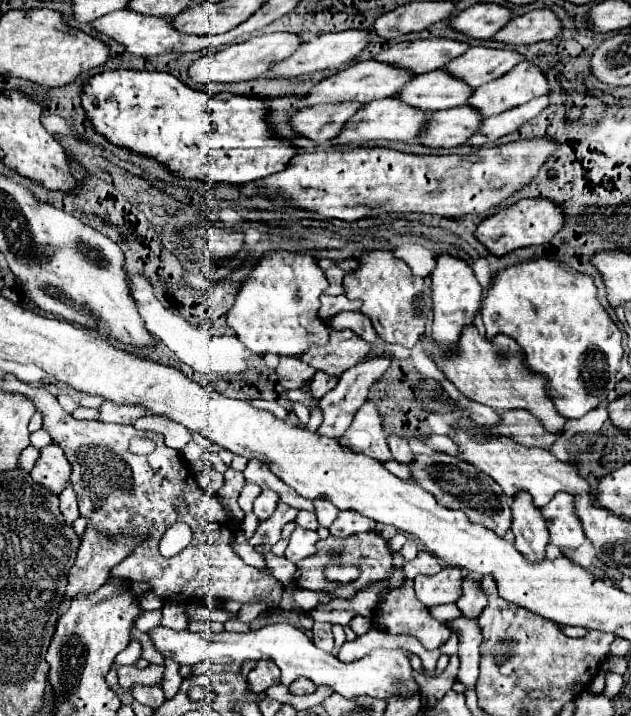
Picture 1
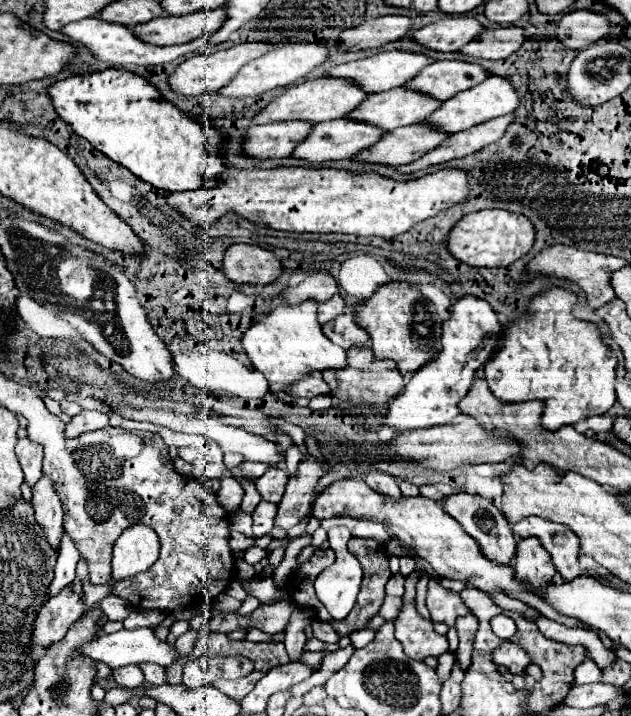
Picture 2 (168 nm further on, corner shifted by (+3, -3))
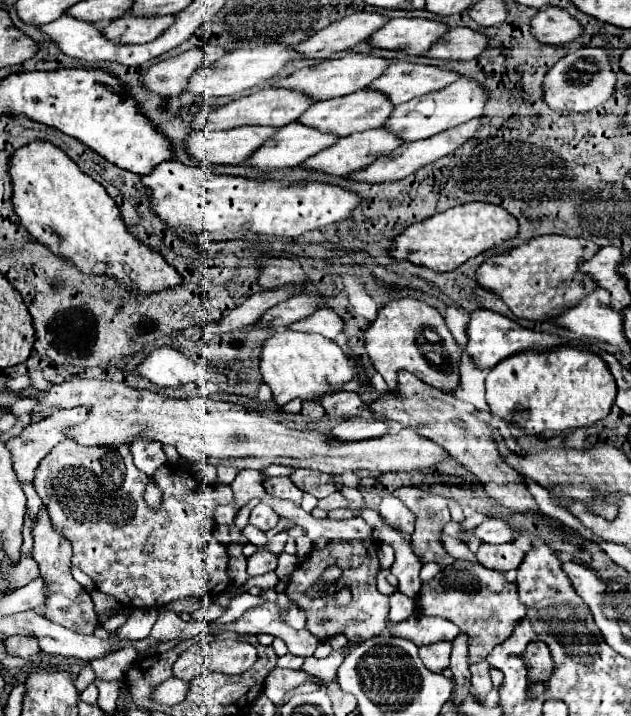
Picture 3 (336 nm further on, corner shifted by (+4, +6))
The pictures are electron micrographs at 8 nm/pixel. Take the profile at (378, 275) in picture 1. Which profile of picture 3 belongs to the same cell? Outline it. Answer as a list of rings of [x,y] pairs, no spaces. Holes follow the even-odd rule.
[[[402,297],[386,303],[378,309],[376,319],[364,331],[366,353],[372,359],[376,371],[384,377],[388,387],[396,383],[396,371],[406,369],[420,381],[442,389],[454,391],[460,381],[460,355],[462,347],[456,345],[442,315],[428,303],[412,297]]]

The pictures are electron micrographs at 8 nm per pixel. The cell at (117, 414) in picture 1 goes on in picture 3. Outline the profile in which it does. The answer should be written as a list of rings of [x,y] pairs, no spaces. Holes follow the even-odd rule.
[[[72,407],[50,415],[38,423],[32,423],[22,435],[8,441],[8,449],[14,459],[14,471],[20,483],[32,481],[34,471],[42,457],[60,441],[66,439],[66,431],[70,425],[78,425],[86,421],[90,415],[90,407]]]

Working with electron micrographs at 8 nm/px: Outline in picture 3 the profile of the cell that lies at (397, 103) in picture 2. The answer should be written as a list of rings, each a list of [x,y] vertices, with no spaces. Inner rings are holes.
[[[362,89],[362,91],[350,93],[350,95],[320,101],[314,107],[310,107],[310,111],[306,111],[306,115],[302,115],[302,119],[298,119],[298,121],[304,125],[310,125],[310,127],[318,127],[320,131],[330,131],[330,133],[336,133],[340,137],[346,137],[346,135],[352,135],[356,131],[382,127],[382,123],[386,123],[390,119],[392,111],[394,111],[394,105],[386,95],[382,95],[380,91]]]

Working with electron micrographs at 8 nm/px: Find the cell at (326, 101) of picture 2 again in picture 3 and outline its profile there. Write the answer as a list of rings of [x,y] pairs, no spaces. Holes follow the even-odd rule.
[[[264,87],[260,91],[254,91],[250,95],[244,95],[228,105],[224,105],[218,111],[200,113],[194,119],[194,129],[204,129],[206,125],[210,129],[232,129],[242,125],[270,125],[270,127],[284,127],[286,123],[296,121],[306,109],[314,105],[314,99],[296,91],[296,89],[284,89],[284,87]]]

